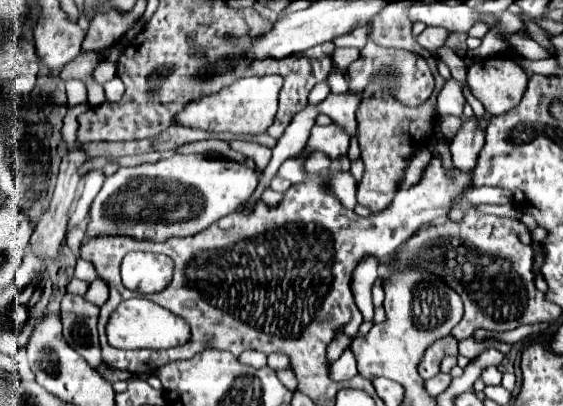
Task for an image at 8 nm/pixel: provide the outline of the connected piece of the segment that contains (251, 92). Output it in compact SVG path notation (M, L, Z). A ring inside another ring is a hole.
M280 75L238 79L232 85L224 87L220 93L204 95L200 99L188 101L184 109L176 115L176 125L190 127L190 129L202 129L202 131L216 131L216 133L230 131L236 135L260 135L274 121L282 81L284 79Z

